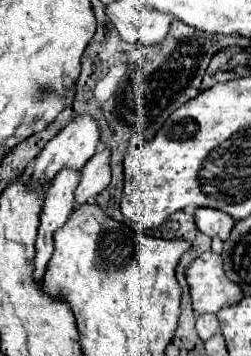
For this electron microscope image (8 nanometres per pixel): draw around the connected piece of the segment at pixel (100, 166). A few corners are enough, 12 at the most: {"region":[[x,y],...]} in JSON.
{"region":[[104,148],[82,168],[76,204],[92,202],[110,184],[110,156]]}

